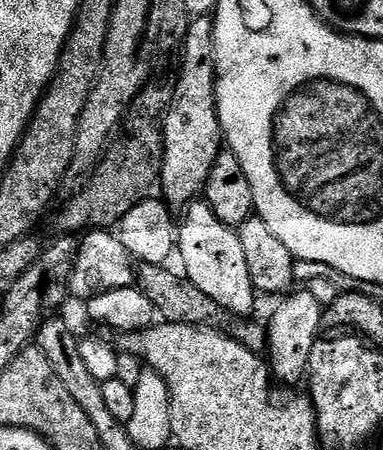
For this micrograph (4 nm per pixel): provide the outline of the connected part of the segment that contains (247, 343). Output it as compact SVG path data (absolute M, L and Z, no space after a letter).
M142 264L137 270L137 285L139 289L153 300L155 313L164 323L185 324L196 326L202 330L217 330L221 334L227 334L233 340L237 340L249 352L263 356L267 353L267 327L262 321L250 322L252 319L247 316L240 316L221 308L217 300L205 296L197 284L193 284L182 273L167 270L166 265L154 266L153 264Z

